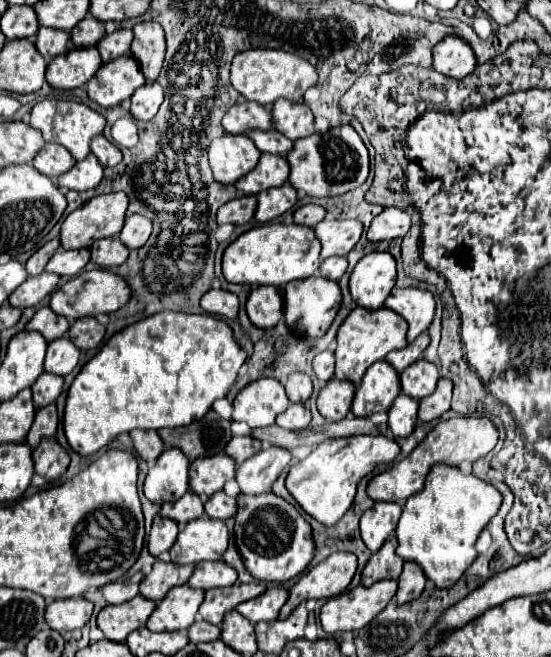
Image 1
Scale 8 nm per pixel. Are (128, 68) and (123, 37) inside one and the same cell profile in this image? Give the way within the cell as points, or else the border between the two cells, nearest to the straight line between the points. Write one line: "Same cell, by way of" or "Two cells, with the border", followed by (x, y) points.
Two cells, with the border (103, 63), (111, 62), (112, 60), (116, 60), (116, 58), (121, 58), (122, 56), (130, 54)

